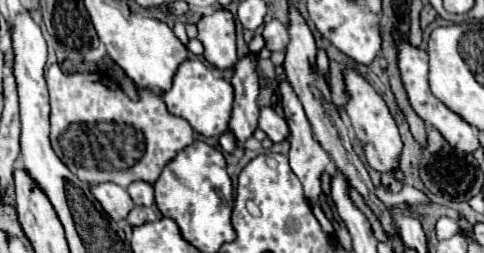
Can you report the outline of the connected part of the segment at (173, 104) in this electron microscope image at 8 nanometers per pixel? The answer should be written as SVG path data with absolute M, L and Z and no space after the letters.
M201 60L181 62L173 78L171 90L163 92L161 98L173 116L185 118L191 128L201 136L219 136L227 132L227 122L231 118L233 104L233 86L223 76L215 76Z

